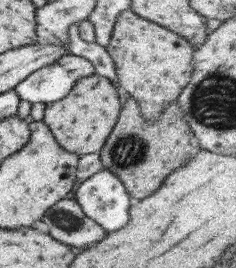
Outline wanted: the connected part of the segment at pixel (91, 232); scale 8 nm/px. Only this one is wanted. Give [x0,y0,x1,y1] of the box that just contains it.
[42,199,104,248]

